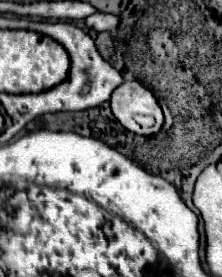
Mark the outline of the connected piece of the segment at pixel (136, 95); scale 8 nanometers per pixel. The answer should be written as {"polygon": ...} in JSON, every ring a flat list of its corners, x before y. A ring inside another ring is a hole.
{"polygon":[[124,81,120,87,116,87,110,97,110,107,112,107,114,117,122,123,122,127,126,127,128,131,138,133,138,135,154,135,160,131,160,127,164,123,164,115,158,105,158,99,154,97,154,93,150,89,146,89,138,81],[136,113,152,115,156,119,156,131,148,131,142,125,138,125,134,121]]}

